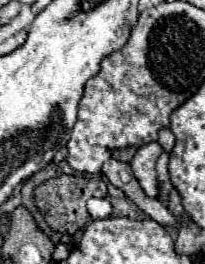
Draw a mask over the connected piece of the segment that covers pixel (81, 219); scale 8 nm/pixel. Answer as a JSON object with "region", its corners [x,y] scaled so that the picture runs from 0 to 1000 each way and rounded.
{"region":[[[283,667],[283,674],[254,674],[234,689],[215,689],[205,705],[176,712],[176,780],[205,795],[224,841],[302,879],[302,886],[361,886],[380,879],[390,864],[410,864],[429,841],[439,841],[439,811],[429,811],[429,788],[420,788],[420,765],[439,750],[517,750],[517,689],[498,689],[488,674],[371,674],[371,667]]]}

